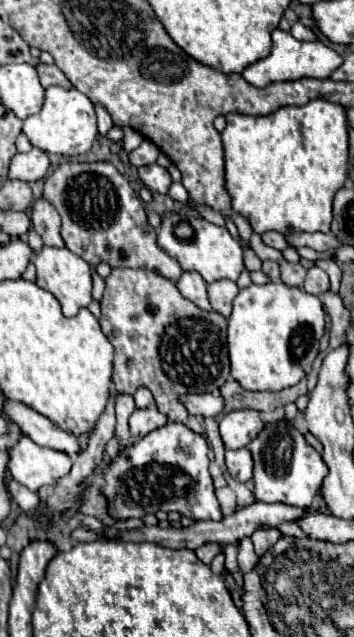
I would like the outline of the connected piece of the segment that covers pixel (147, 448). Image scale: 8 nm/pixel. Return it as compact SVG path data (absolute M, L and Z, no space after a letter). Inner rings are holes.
M169 421L163 427L135 441L129 449L123 449L117 463L111 463L105 471L105 493L111 499L111 515L115 517L143 517L157 511L177 511L193 521L221 521L219 501L213 491L209 475L209 443L203 435L187 429L181 423Z

